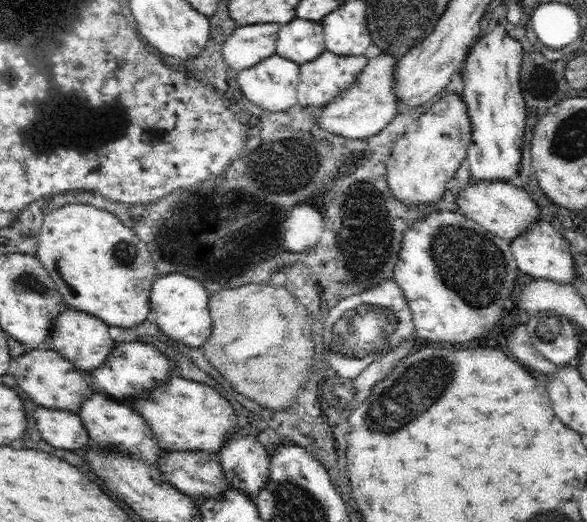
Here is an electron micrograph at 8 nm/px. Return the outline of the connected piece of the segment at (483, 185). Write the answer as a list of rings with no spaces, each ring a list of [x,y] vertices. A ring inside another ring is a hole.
[[[471,177],[467,181],[463,188],[465,190],[455,194],[459,205],[457,212],[465,215],[467,219],[476,221],[487,231],[502,237],[509,243],[537,223],[541,209],[523,189],[505,181],[475,181]]]

